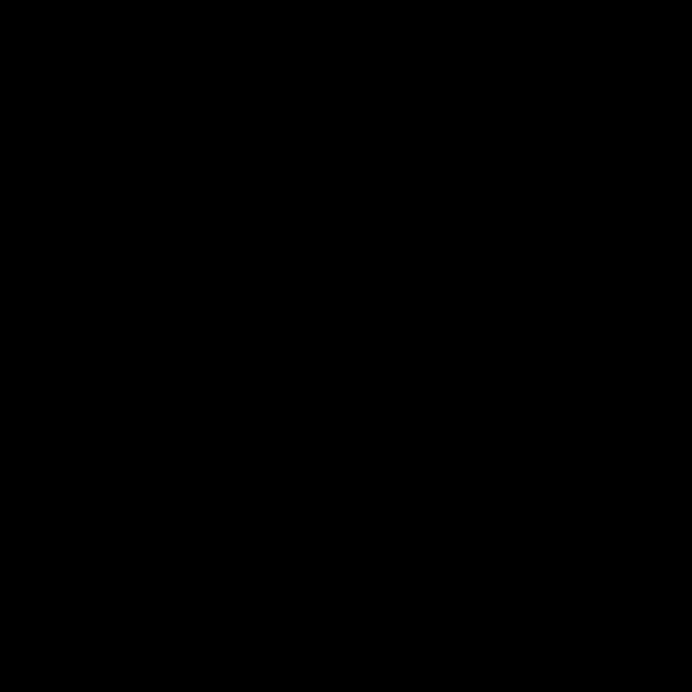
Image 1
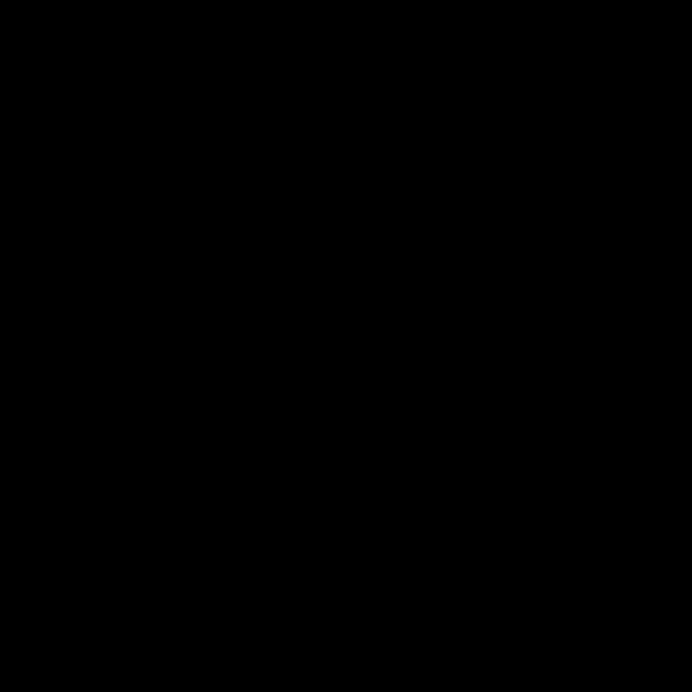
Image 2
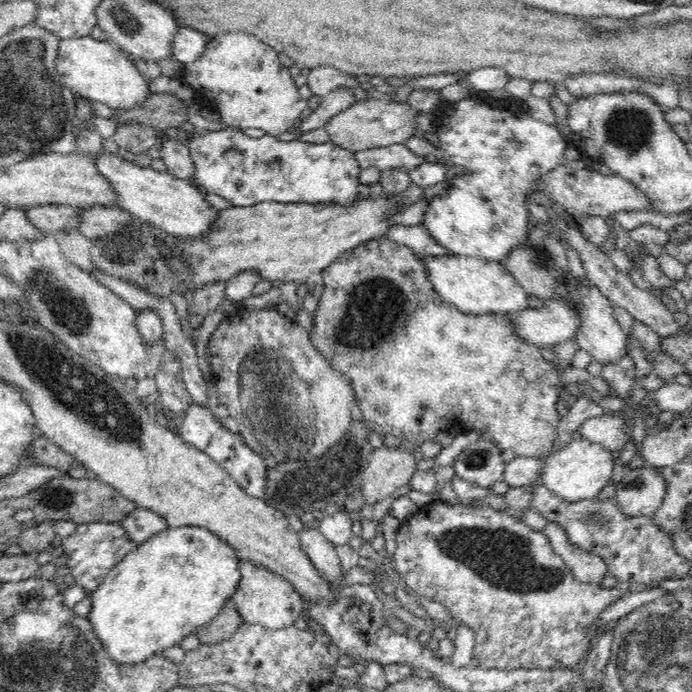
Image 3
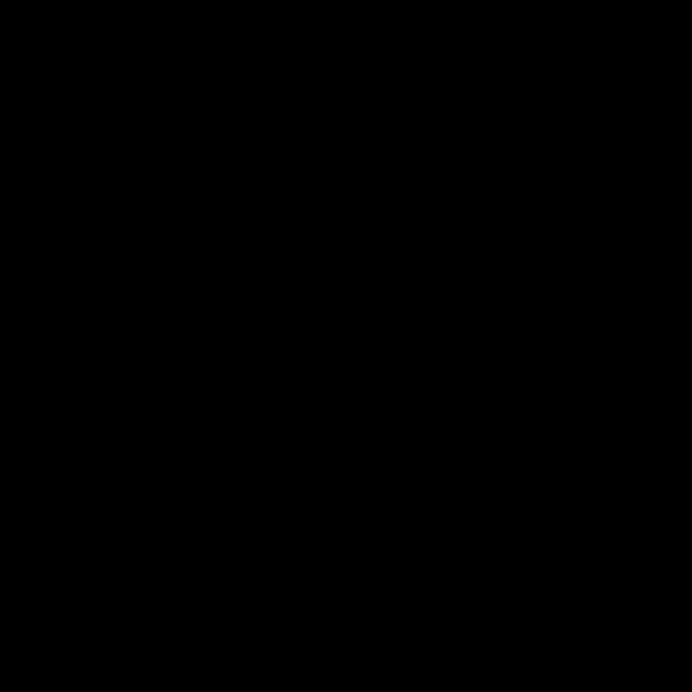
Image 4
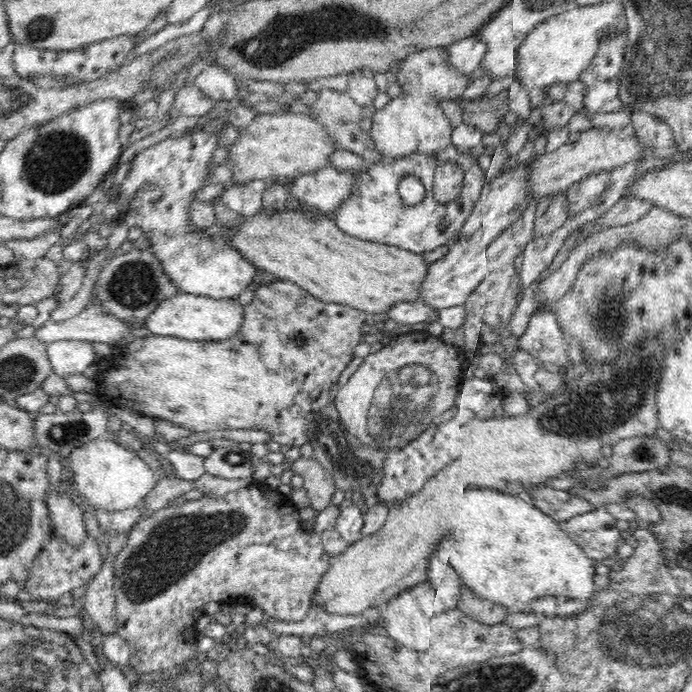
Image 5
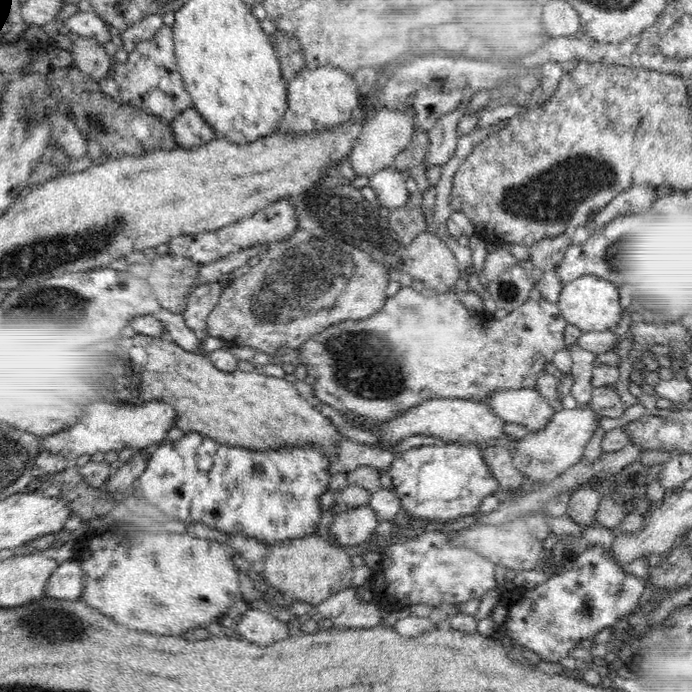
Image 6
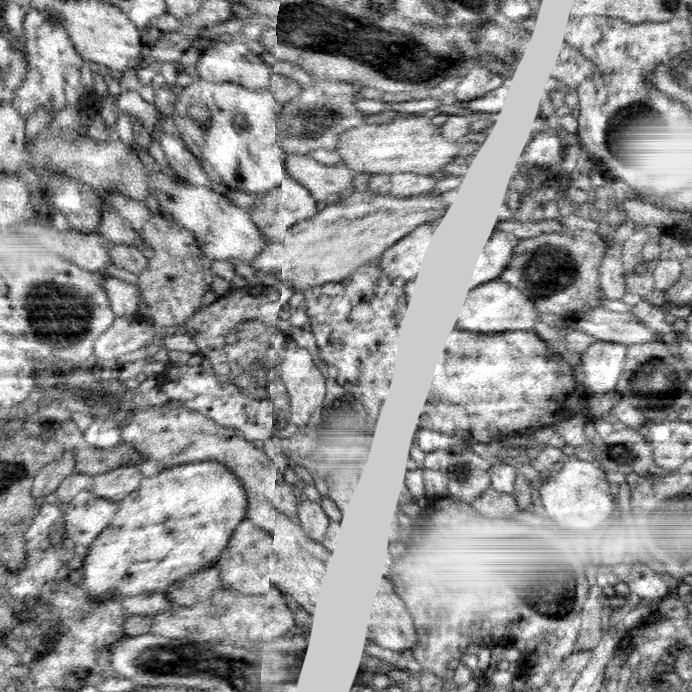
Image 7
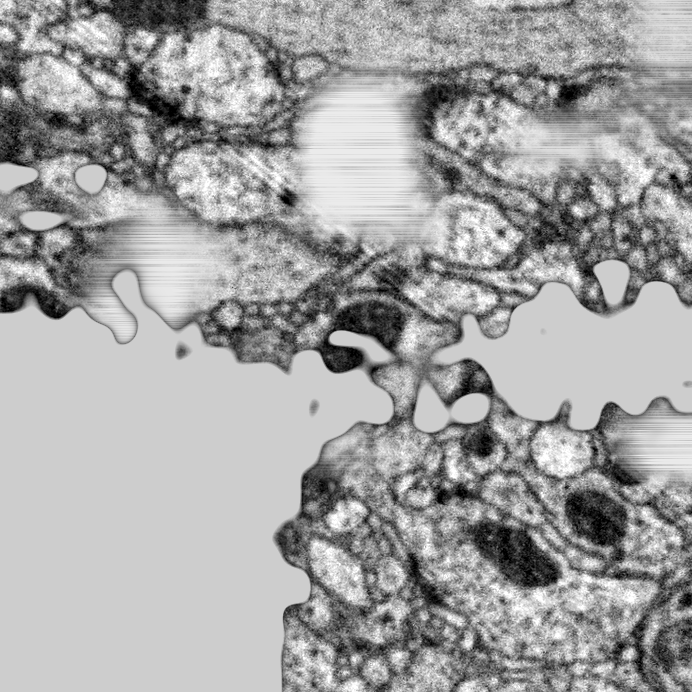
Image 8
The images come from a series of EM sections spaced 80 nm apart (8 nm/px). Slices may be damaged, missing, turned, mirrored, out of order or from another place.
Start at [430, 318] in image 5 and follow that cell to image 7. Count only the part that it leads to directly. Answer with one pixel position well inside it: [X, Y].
[272, 259]

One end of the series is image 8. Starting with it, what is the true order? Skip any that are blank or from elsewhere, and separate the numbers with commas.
8, 6, 3, 5, 7

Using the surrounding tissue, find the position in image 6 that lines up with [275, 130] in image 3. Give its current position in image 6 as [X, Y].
[215, 546]

